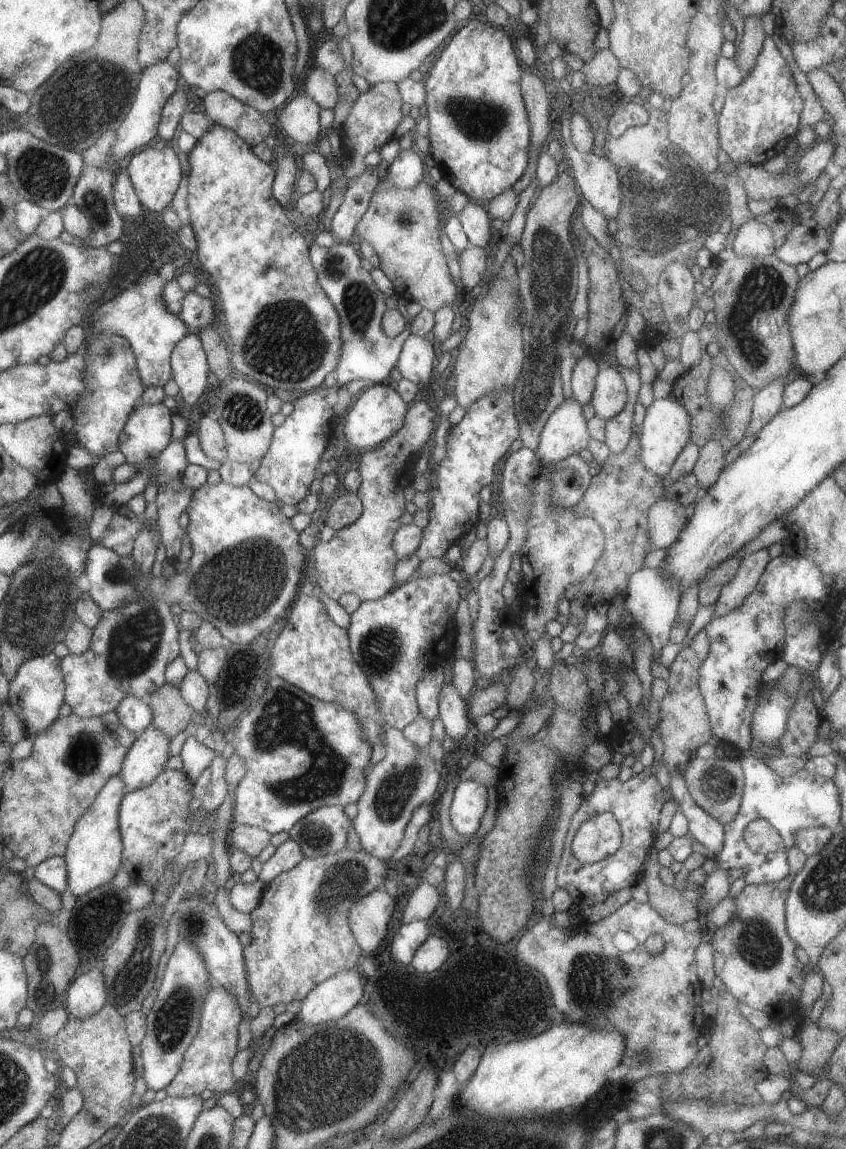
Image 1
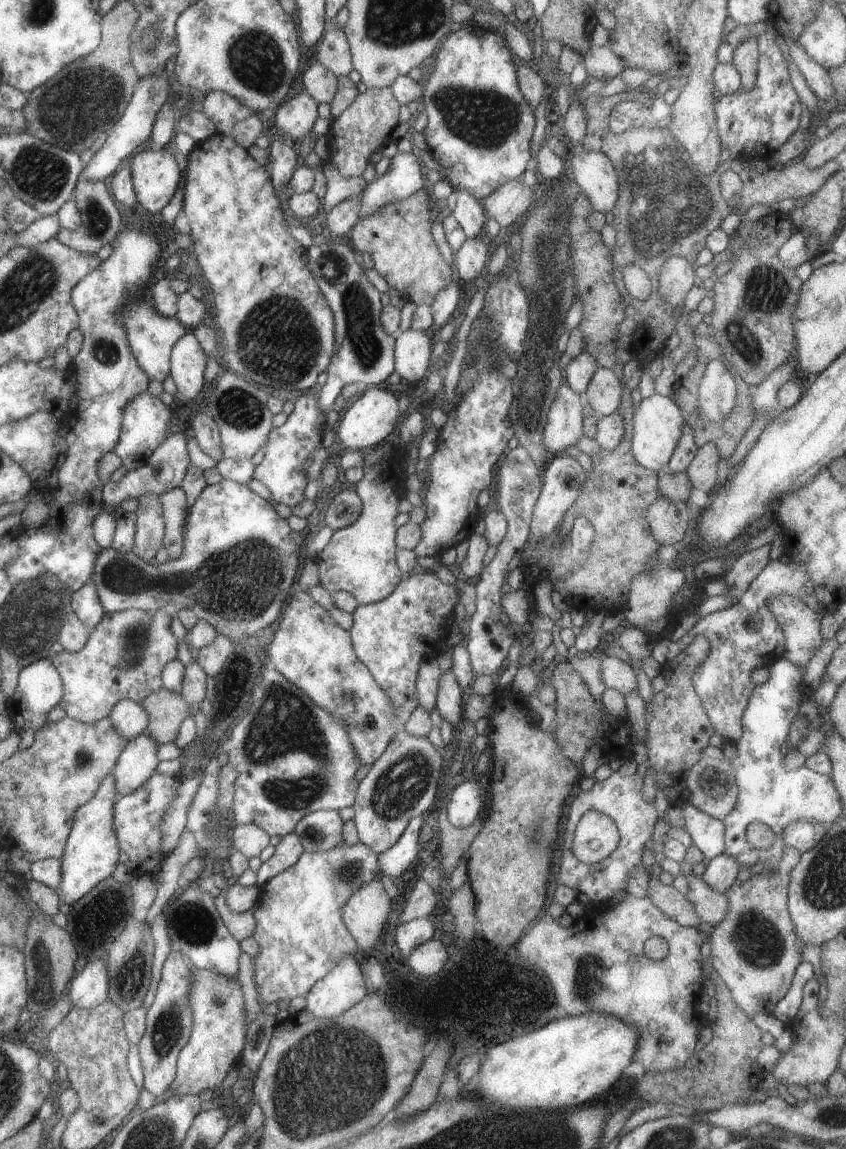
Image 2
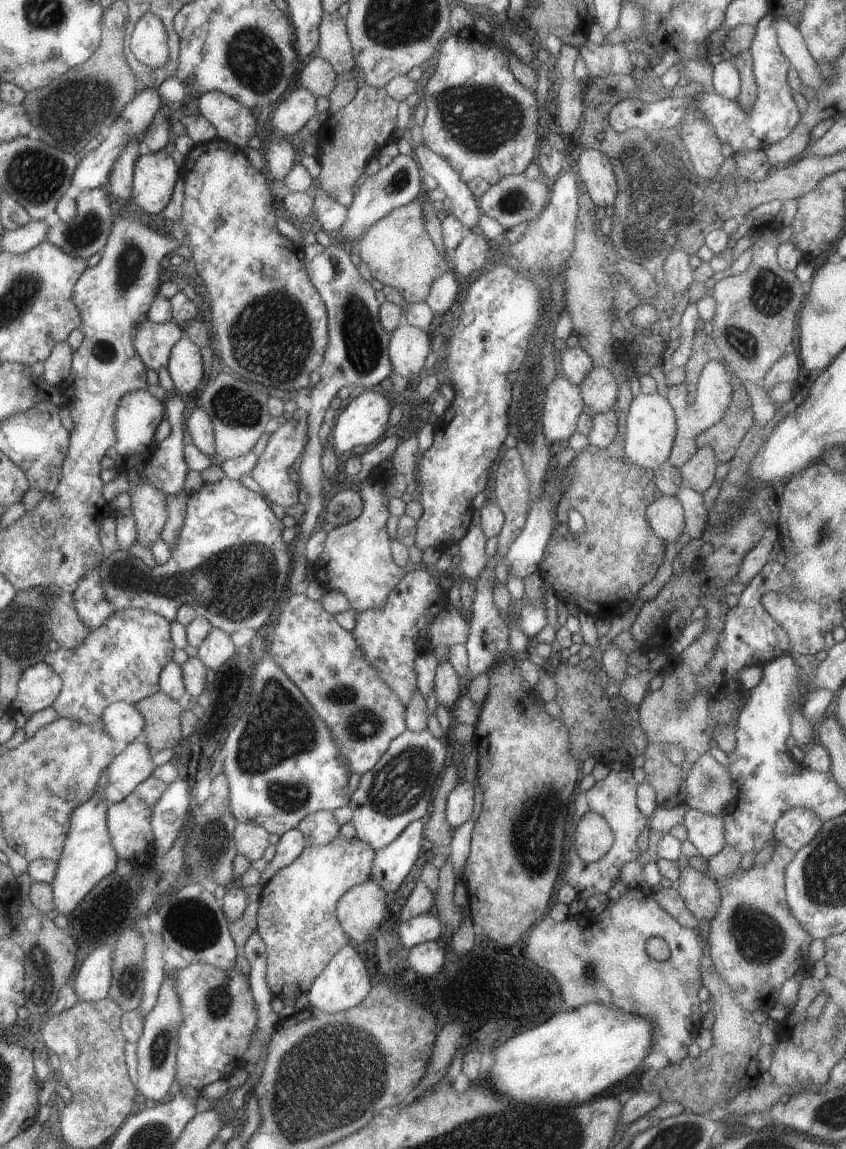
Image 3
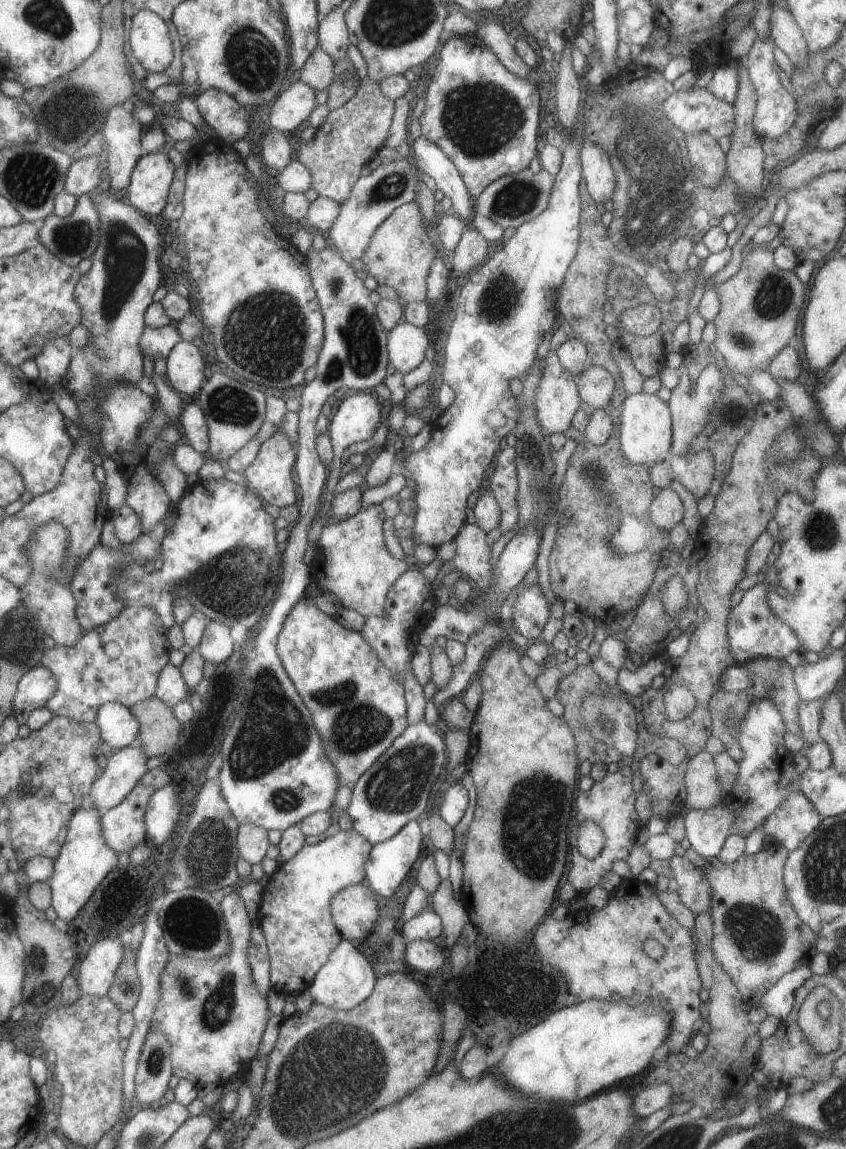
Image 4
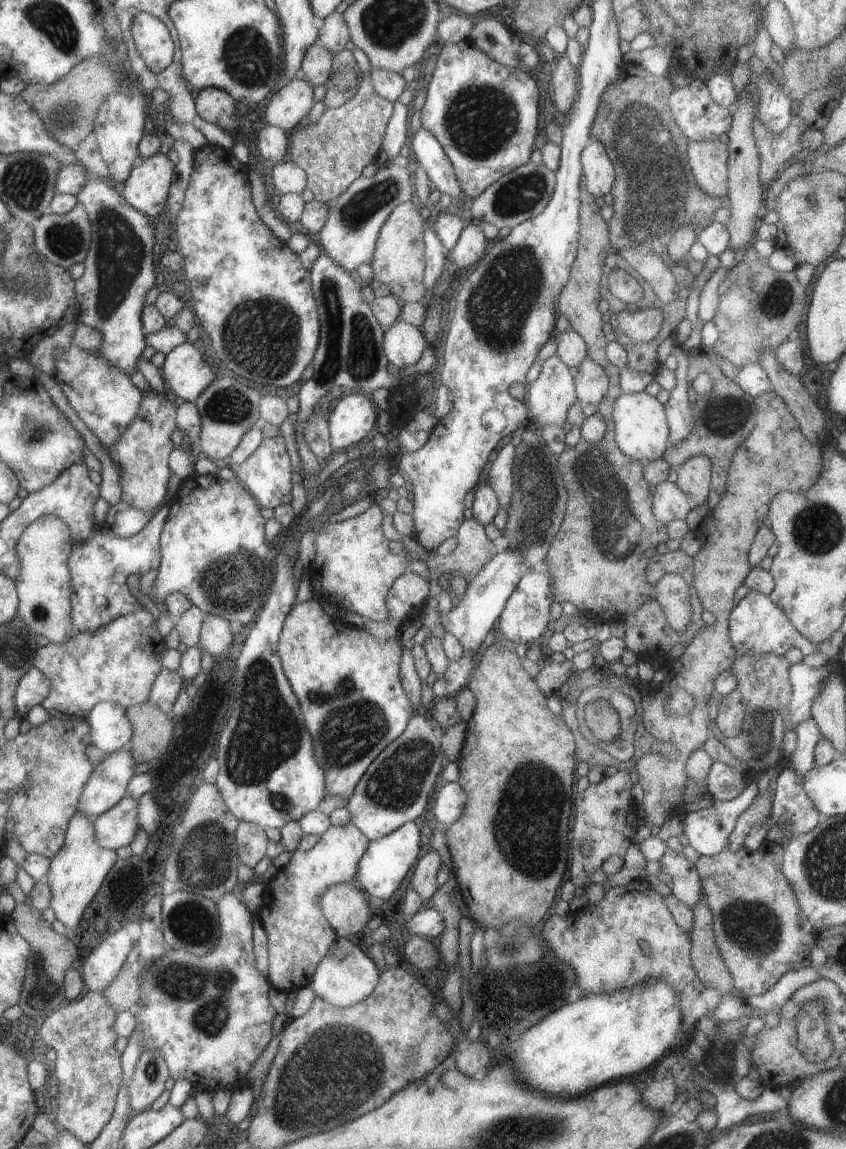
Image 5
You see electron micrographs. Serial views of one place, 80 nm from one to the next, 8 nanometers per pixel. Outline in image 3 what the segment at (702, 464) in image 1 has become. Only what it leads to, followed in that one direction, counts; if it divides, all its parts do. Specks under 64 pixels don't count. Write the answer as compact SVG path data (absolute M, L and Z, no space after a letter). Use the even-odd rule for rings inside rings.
M699 447L680 468L682 486L695 492L705 492L715 478L715 467L718 465L713 449Z

